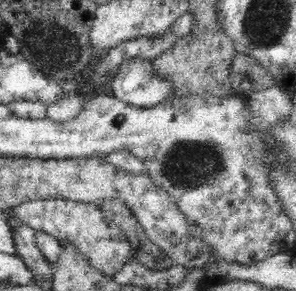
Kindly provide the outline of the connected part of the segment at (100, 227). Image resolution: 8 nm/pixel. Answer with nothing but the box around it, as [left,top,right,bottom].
[16,197,134,275]

